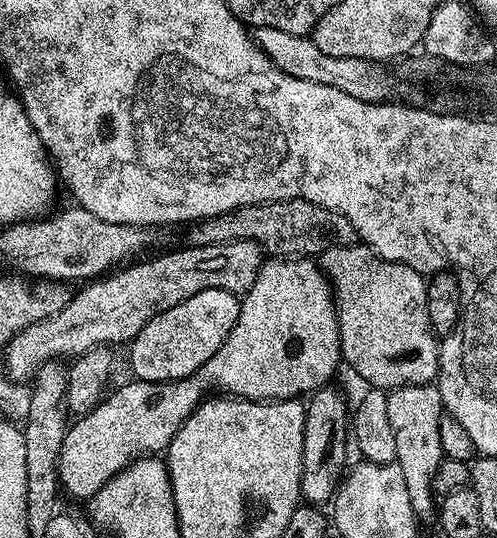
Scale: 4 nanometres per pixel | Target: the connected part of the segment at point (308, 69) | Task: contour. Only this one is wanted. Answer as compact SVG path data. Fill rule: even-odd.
M254 28L252 35L262 53L277 68L284 70L284 74L292 74L292 78L320 82L320 86L336 86L336 90L344 90L344 94L352 94L352 98L360 98L369 104L385 101L389 97L386 96L390 92L390 72L386 69L389 67L381 63L360 58L332 58L332 54L324 54L324 50L320 50L310 36L288 34L288 30Z

